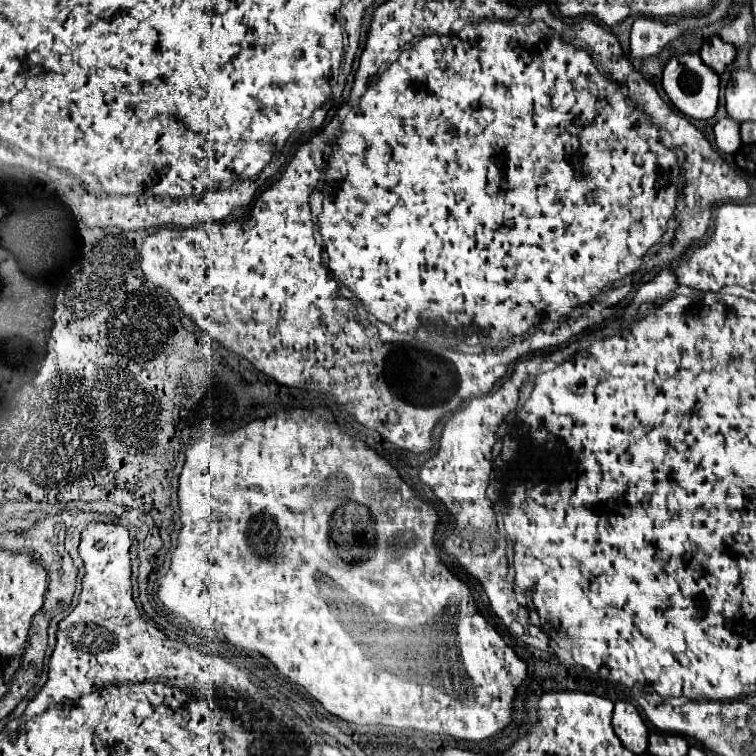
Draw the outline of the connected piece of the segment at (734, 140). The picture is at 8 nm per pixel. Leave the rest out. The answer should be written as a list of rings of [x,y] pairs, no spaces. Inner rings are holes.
[[[724,117],[714,125],[714,135],[716,135],[716,145],[724,153],[734,153],[742,141],[740,141],[740,123],[732,121],[732,117]]]

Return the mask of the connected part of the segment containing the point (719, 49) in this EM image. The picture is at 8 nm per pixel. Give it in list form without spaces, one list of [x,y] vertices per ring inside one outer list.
[[[716,35],[716,37],[708,39],[708,41],[704,41],[704,45],[700,49],[700,57],[716,73],[722,73],[726,69],[726,65],[730,65],[732,59],[736,57],[736,47],[734,45],[728,45],[726,41],[722,41]]]

